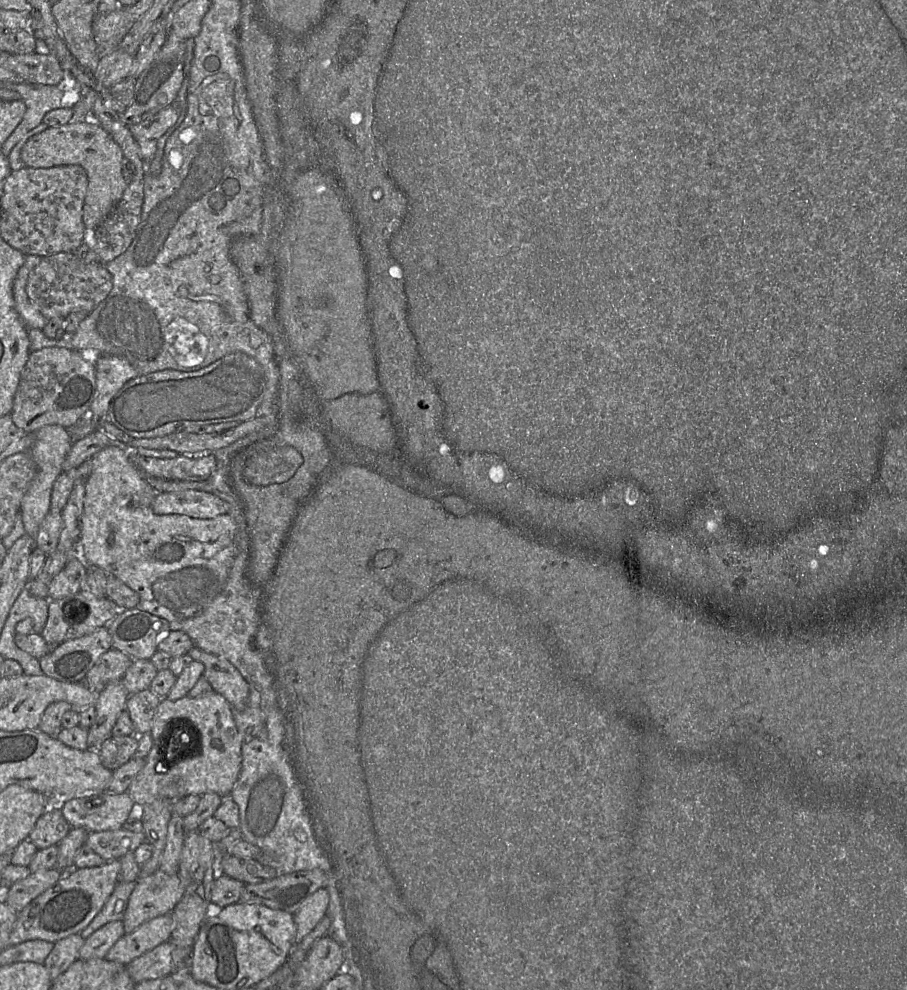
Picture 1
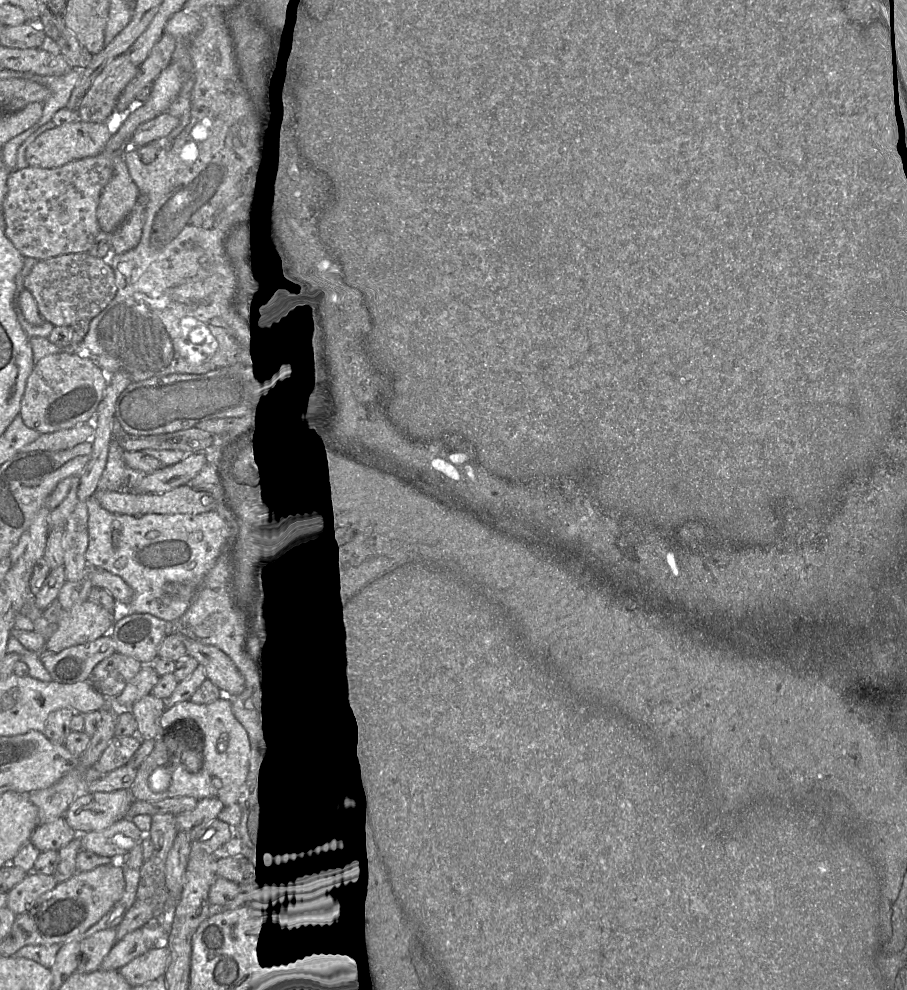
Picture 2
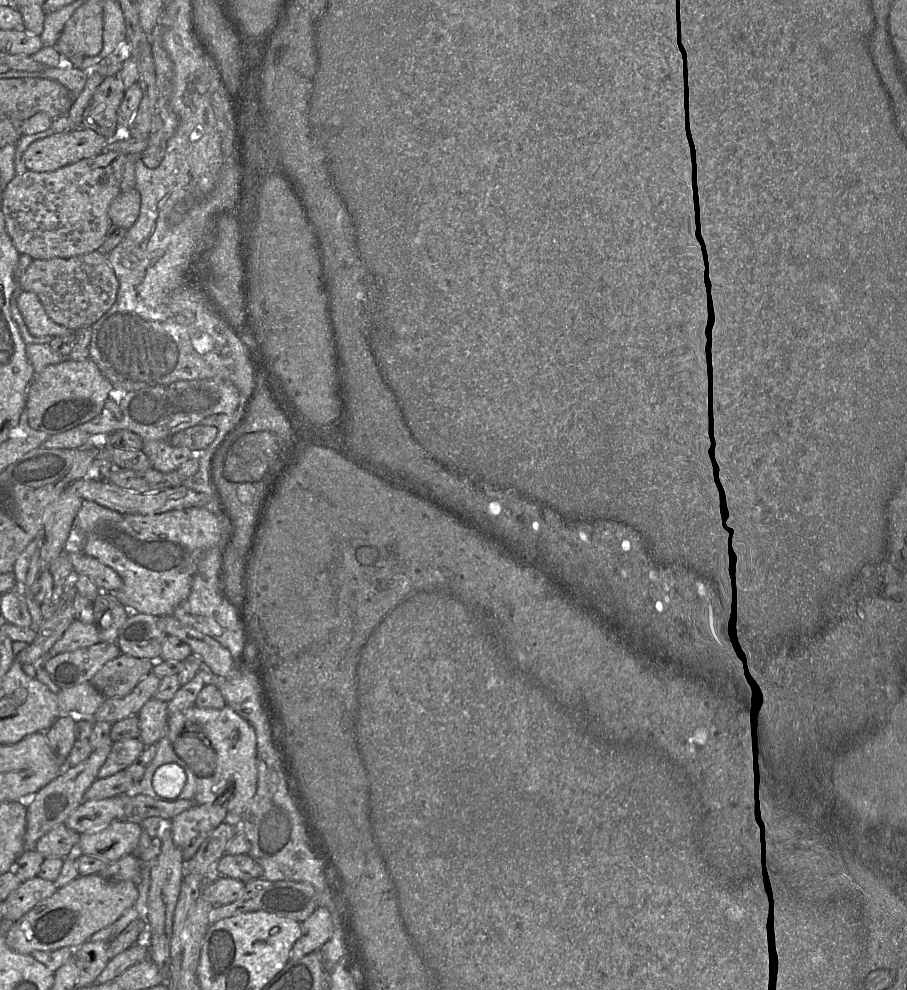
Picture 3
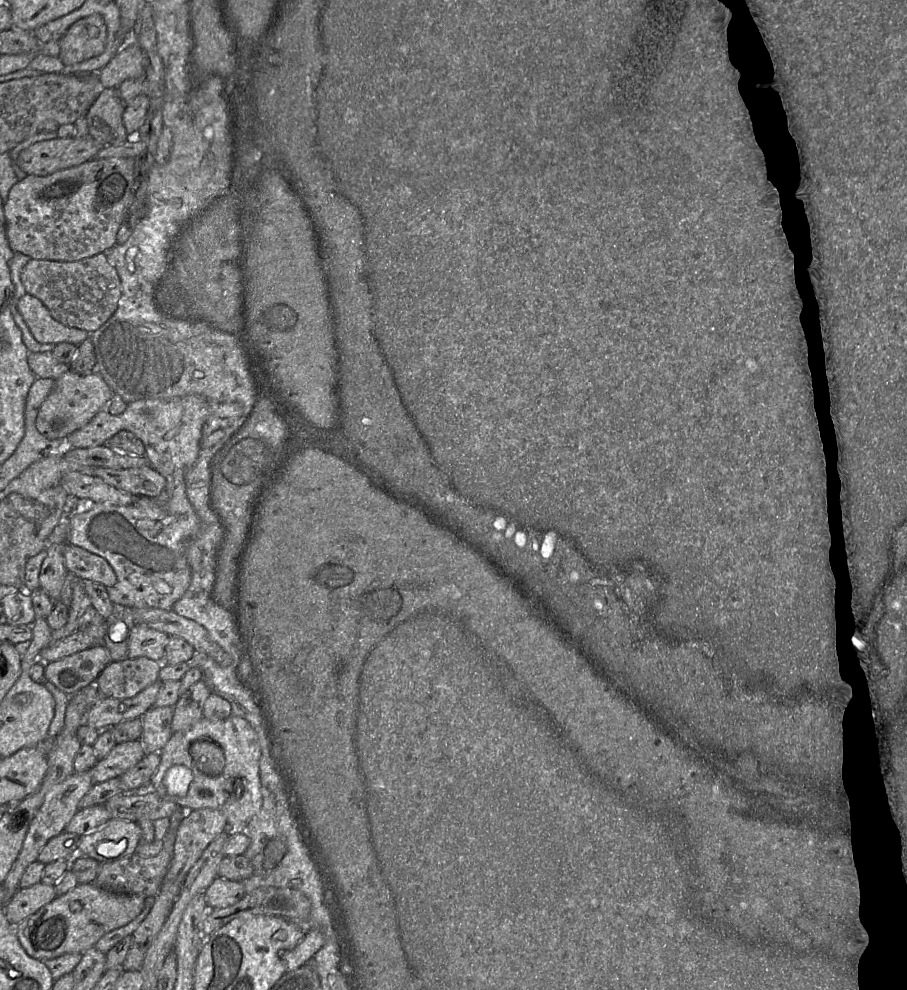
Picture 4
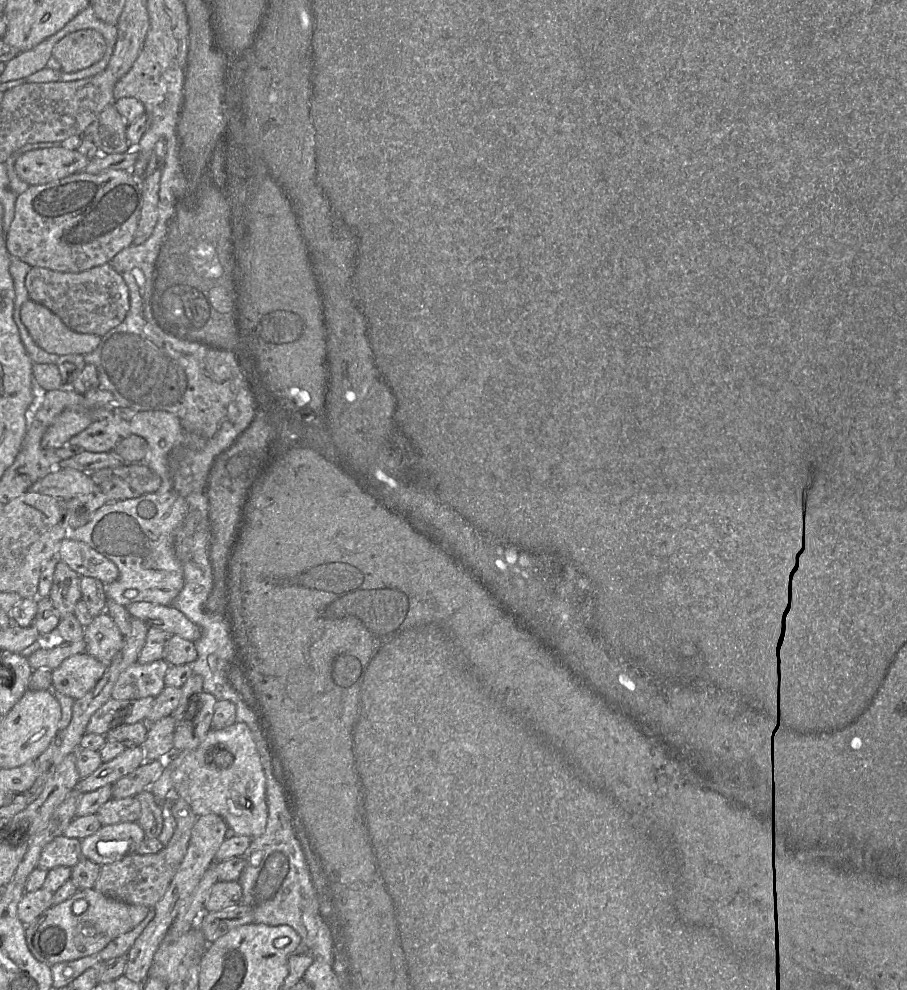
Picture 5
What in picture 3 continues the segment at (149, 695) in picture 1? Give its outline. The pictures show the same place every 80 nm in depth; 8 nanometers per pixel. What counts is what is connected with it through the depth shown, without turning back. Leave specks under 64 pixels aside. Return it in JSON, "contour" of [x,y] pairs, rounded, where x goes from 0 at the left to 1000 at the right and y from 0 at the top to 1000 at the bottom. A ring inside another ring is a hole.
{"contour":[[[171,704],[163,707],[150,722],[153,727],[153,745],[161,753],[172,753],[184,740],[184,709]]]}

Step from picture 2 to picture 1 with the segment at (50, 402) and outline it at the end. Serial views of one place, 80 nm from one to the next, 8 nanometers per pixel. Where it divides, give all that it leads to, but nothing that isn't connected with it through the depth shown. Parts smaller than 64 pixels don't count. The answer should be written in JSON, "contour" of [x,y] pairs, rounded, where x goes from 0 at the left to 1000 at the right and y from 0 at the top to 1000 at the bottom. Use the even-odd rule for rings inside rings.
{"contour":[[[53,351],[32,358],[11,417],[14,427],[31,439],[52,429],[78,432],[97,417],[106,398],[105,371],[86,355]]]}

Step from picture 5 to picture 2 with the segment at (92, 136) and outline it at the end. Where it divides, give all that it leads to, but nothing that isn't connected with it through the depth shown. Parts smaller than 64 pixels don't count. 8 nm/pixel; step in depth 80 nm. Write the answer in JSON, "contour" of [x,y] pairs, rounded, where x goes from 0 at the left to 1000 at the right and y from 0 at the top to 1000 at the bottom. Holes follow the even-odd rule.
{"contour":[[[139,58],[125,60],[105,79],[84,112],[85,121],[117,124],[128,110],[130,100],[152,69]]]}

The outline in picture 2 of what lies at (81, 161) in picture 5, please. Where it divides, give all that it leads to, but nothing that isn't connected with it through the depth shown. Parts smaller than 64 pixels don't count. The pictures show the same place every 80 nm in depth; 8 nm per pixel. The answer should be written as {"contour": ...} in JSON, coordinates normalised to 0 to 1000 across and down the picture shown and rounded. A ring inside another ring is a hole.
{"contour":[[[84,121],[77,125],[61,128],[45,134],[29,151],[28,162],[34,169],[63,170],[76,164],[104,159],[110,156],[121,141],[116,124],[99,124]]]}

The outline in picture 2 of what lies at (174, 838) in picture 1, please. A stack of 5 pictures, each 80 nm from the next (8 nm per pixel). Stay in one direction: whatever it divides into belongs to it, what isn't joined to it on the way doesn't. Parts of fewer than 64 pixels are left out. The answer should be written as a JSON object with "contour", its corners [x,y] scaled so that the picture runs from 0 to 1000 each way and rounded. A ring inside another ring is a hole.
{"contour":[[[196,839],[192,853],[183,869],[183,896],[187,902],[185,921],[185,943],[187,942],[192,920],[198,909],[204,892],[204,881],[211,862],[211,848],[208,844]]]}

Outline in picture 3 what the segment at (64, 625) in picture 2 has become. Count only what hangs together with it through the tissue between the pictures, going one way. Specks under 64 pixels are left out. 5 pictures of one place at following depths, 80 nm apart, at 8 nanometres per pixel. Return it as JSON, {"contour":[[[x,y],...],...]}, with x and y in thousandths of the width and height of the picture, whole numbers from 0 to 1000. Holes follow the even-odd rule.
{"contour":[[[83,625],[73,635],[68,643],[57,653],[55,661],[62,662],[97,654],[110,647],[110,642],[104,629]]]}

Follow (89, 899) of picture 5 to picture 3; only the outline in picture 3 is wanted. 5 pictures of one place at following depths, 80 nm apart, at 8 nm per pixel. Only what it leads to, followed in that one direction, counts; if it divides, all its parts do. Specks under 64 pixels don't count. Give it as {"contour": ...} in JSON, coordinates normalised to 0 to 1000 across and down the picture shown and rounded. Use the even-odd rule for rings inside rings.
{"contour":[[[109,883],[87,884],[11,933],[7,954],[17,962],[32,965],[40,960],[56,961],[68,957],[85,959],[104,942],[125,933],[146,917],[152,905],[151,894],[144,890],[123,890]]]}

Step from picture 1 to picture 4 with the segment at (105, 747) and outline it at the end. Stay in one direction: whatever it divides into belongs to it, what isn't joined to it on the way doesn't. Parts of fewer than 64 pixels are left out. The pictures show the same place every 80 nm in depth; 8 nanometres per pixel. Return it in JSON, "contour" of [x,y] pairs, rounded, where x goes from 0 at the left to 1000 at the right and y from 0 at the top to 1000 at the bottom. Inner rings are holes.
{"contour":[[[154,747],[129,751],[122,760],[107,769],[98,779],[103,791],[133,785],[160,764],[161,759]]]}

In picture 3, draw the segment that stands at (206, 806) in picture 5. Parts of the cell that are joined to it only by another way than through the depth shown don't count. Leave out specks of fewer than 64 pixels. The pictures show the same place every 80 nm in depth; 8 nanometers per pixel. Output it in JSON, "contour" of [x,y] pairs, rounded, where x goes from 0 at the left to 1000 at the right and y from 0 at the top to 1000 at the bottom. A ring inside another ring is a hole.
{"contour":[[[216,712],[189,721],[185,726],[184,740],[172,752],[172,762],[162,775],[157,787],[150,791],[150,798],[154,801],[166,804],[179,809],[209,808],[215,813],[222,812],[244,812],[248,814],[251,820],[268,822],[269,817],[283,799],[283,745],[280,735],[265,722],[262,722],[254,713],[249,712],[245,716],[219,715]],[[208,738],[221,738],[219,743],[230,747],[230,753],[238,762],[238,776],[234,784],[219,785],[207,773],[194,762],[191,752],[197,744],[203,744]]]}

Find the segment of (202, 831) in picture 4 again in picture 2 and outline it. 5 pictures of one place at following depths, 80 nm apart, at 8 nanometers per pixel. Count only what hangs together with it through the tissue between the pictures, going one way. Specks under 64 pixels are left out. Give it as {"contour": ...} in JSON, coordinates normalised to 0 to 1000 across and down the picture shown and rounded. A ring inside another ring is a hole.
{"contour":[[[240,806],[219,808],[218,813],[212,819],[194,824],[195,840],[204,840],[211,852],[218,848],[224,836],[233,829],[240,827],[240,823],[247,815],[248,813]]]}

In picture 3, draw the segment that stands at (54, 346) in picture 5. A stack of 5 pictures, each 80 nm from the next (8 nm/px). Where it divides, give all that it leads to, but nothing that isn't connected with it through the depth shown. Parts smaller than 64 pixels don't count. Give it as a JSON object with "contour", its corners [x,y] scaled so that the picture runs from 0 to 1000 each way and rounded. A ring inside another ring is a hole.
{"contour":[[[24,294],[19,301],[19,309],[36,339],[74,339],[82,334],[61,326],[51,316],[43,300],[33,294]]]}

